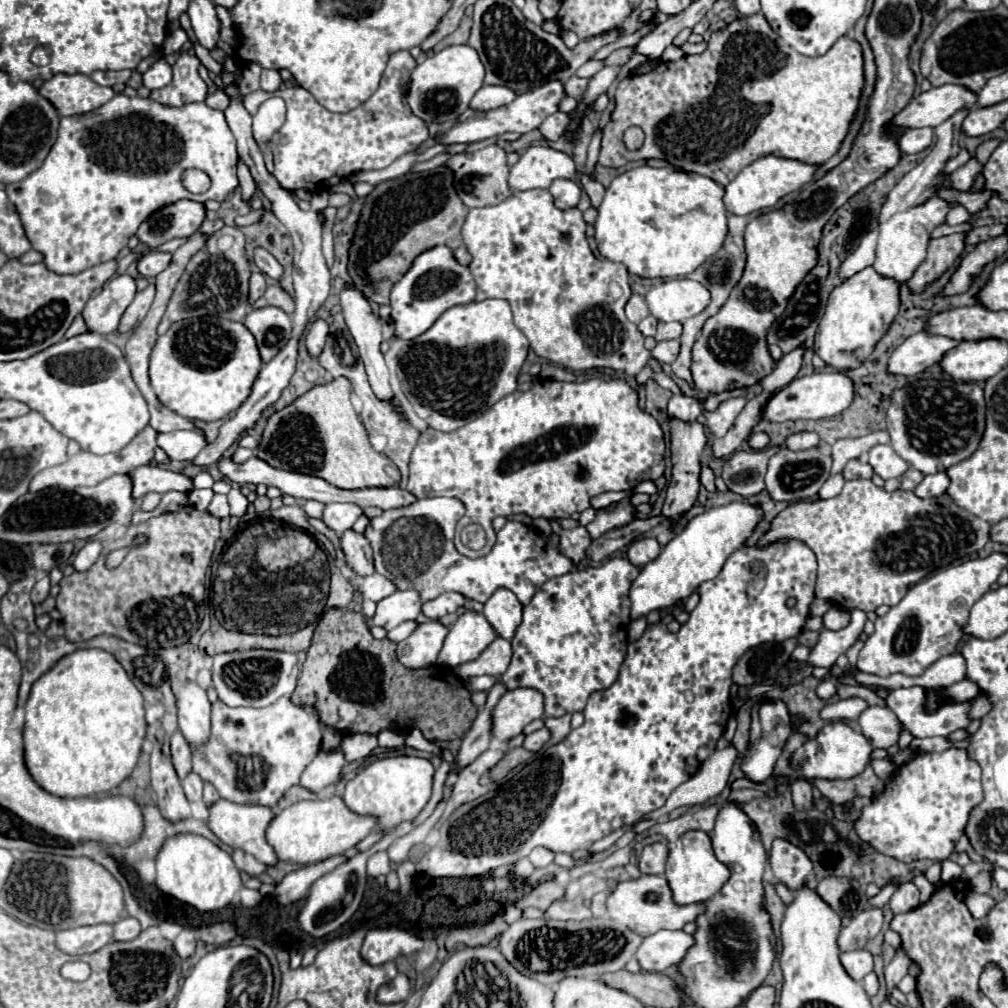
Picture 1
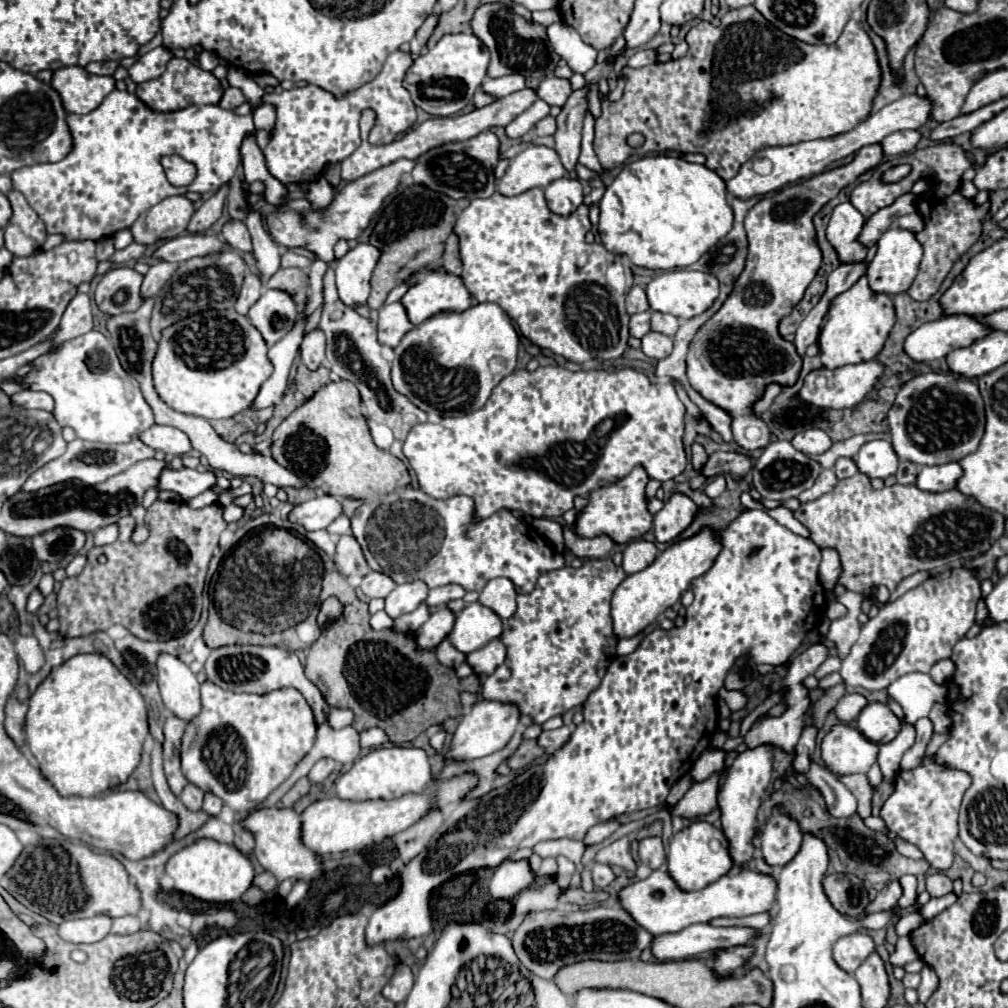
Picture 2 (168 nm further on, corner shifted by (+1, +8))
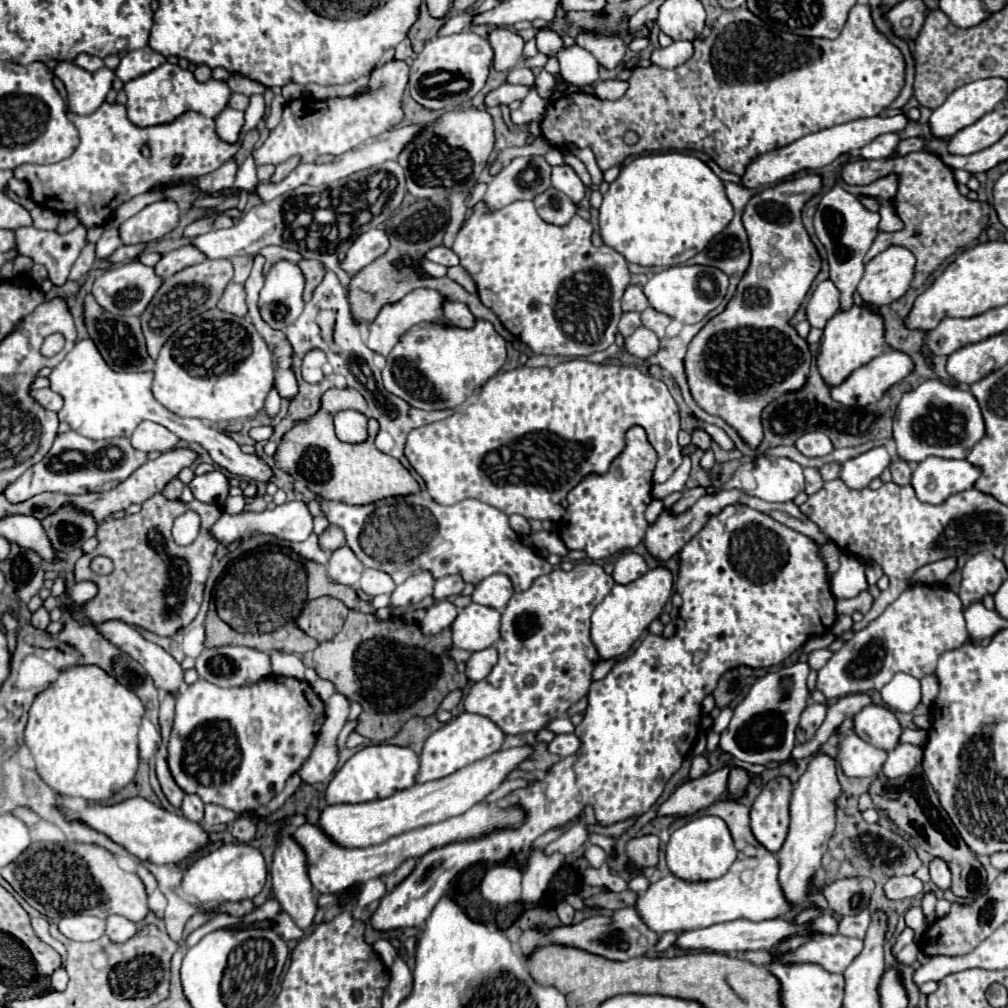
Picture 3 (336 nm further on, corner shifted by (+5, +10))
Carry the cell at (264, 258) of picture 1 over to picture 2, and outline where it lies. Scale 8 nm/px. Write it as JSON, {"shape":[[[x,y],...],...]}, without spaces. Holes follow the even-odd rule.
{"shape":[[[228,222],[224,228],[222,228],[222,234],[224,234],[224,240],[234,248],[234,250],[240,250],[240,252],[252,252],[252,240],[250,240],[250,234],[248,234],[248,228],[244,226],[244,222]]]}

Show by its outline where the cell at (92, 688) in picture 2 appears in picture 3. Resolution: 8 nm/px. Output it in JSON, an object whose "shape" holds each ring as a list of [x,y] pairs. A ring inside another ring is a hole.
{"shape":[[[76,666],[60,672],[58,680],[40,692],[30,708],[26,724],[26,746],[34,756],[36,772],[40,778],[60,796],[84,798],[84,800],[108,800],[120,792],[138,770],[138,730],[144,716],[144,704],[140,698],[118,684],[98,666]]]}

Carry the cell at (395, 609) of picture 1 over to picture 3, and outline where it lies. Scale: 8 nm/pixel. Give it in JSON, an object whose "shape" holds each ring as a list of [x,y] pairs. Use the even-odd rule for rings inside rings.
{"shape":[[[418,572],[410,576],[406,582],[396,586],[392,592],[392,606],[410,606],[430,596],[434,590],[434,578],[430,572]]]}

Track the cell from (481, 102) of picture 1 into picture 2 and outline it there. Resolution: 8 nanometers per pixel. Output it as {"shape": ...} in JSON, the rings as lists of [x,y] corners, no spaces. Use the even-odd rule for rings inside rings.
{"shape":[[[512,74],[512,76],[500,76],[500,78],[486,78],[482,82],[482,90],[492,96],[492,98],[502,98],[502,96],[508,96],[512,92],[518,92],[522,90],[526,84],[524,84],[524,78],[520,74]]]}

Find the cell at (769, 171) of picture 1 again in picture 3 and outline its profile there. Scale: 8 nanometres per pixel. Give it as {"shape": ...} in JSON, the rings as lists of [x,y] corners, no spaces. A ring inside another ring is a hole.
{"shape":[[[898,114],[892,118],[882,118],[882,116],[874,116],[874,118],[864,118],[864,120],[854,120],[842,126],[834,126],[834,128],[826,128],[814,134],[808,134],[784,148],[776,148],[768,154],[762,154],[760,158],[756,158],[746,174],[742,176],[742,184],[746,188],[758,188],[758,186],[770,186],[776,184],[788,176],[794,176],[800,170],[816,170],[822,166],[828,166],[830,162],[834,162],[840,154],[848,154],[852,150],[860,150],[862,146],[866,146],[868,142],[872,142],[876,136],[884,134],[884,132],[898,132],[906,126],[906,116]]]}

